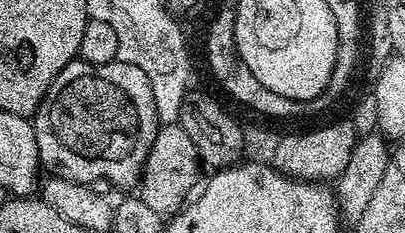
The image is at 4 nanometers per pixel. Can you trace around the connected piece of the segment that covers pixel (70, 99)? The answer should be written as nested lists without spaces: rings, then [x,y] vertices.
[[[81,60],[70,61],[49,87],[45,99],[33,115],[37,151],[42,168],[48,174],[76,183],[112,181],[115,185],[134,186],[138,182],[145,159],[153,147],[161,122],[153,103],[153,87],[141,67],[119,60],[94,65]]]

